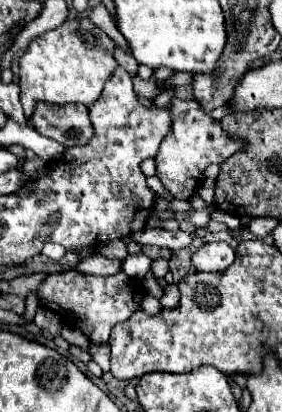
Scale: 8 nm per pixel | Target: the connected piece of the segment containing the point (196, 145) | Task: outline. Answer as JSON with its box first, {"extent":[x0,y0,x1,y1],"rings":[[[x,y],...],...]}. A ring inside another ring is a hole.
{"extent":[155,97,243,199],"rings":[[[173,97],[169,111],[171,111],[171,133],[169,137],[165,137],[155,157],[157,177],[175,199],[189,199],[197,189],[207,165],[223,163],[237,151],[243,151],[243,139],[233,139],[229,133],[225,133],[221,129],[221,123],[215,121],[209,113],[205,113],[201,109],[201,103],[195,99],[183,101]]]}

